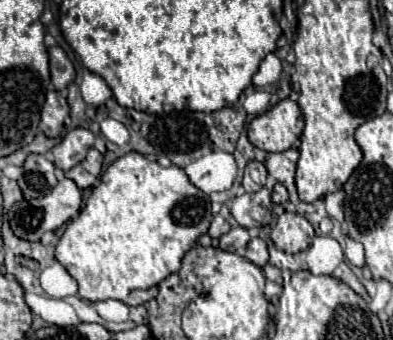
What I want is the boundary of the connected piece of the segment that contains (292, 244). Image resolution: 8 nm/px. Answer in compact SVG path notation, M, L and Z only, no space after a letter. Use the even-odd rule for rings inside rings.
M283 213L279 215L270 237L281 251L299 253L307 249L307 245L311 245L315 231L313 231L313 225L303 215Z

